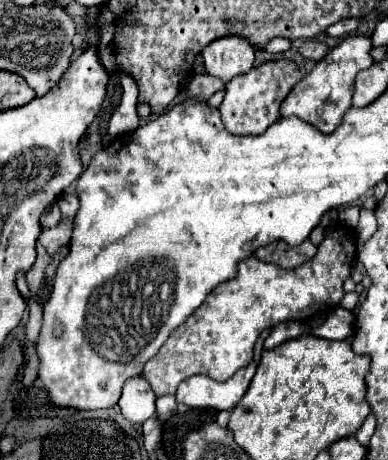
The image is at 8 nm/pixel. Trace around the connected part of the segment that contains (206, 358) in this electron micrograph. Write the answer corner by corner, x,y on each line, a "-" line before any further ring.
329,226
325,232
325,240
319,244
319,252
313,260
309,260
307,264
295,268
295,270
283,270
277,264
269,264
269,262
259,262
255,256
243,260
239,264
239,276
219,284
205,300
203,306
199,306
195,310
195,314
191,314
179,328
175,328
171,332
171,336
167,338
167,342
163,344
163,348
159,350
159,354
155,358
151,358
145,364
145,372
143,376
147,378
147,382
151,382
155,396
165,396
165,394
175,394
179,382
183,382
185,378
191,378
195,374
205,374
213,380
229,380
239,368
247,366
253,360
253,346
257,342
257,336
271,326
277,326
279,322
287,322
287,320
305,320
311,316
311,310
331,310
339,304
339,300
343,298
343,282
351,272
351,264
355,260
357,254
357,242
355,242
355,234
351,228
347,226

